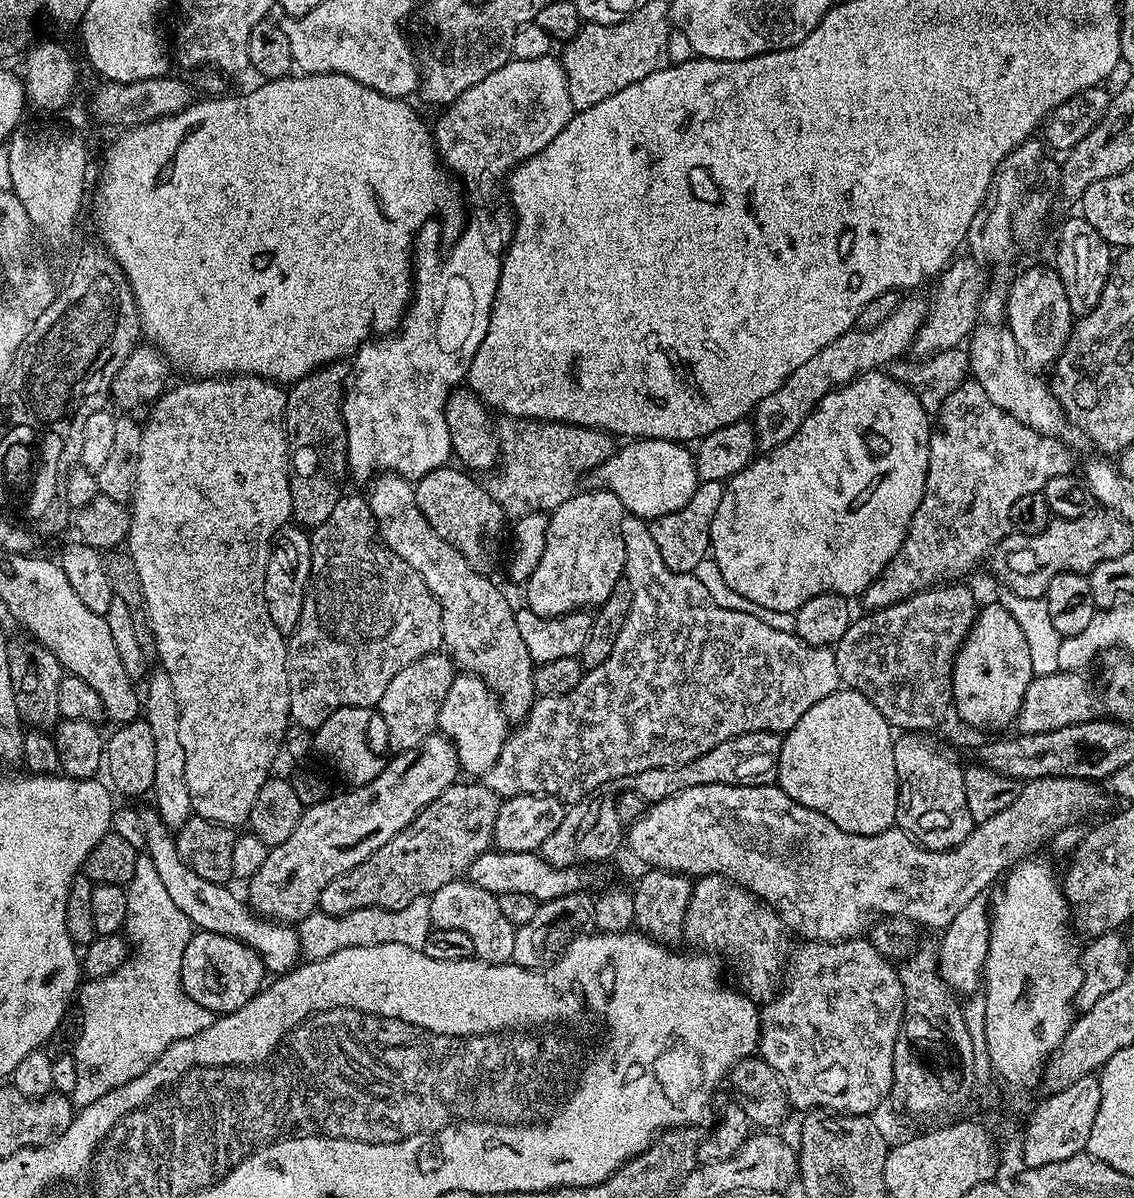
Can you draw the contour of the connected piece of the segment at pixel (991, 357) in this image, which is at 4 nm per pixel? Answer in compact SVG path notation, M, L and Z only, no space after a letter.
M980 326L973 331L967 341L966 351L971 375L982 386L982 390L986 390L986 398L990 398L994 406L998 406L1030 430L1039 432L1042 436L1059 437L1064 424L1066 425L1066 417L1045 377L1024 365L1014 342L1014 334L1007 326L984 327L988 328Z

